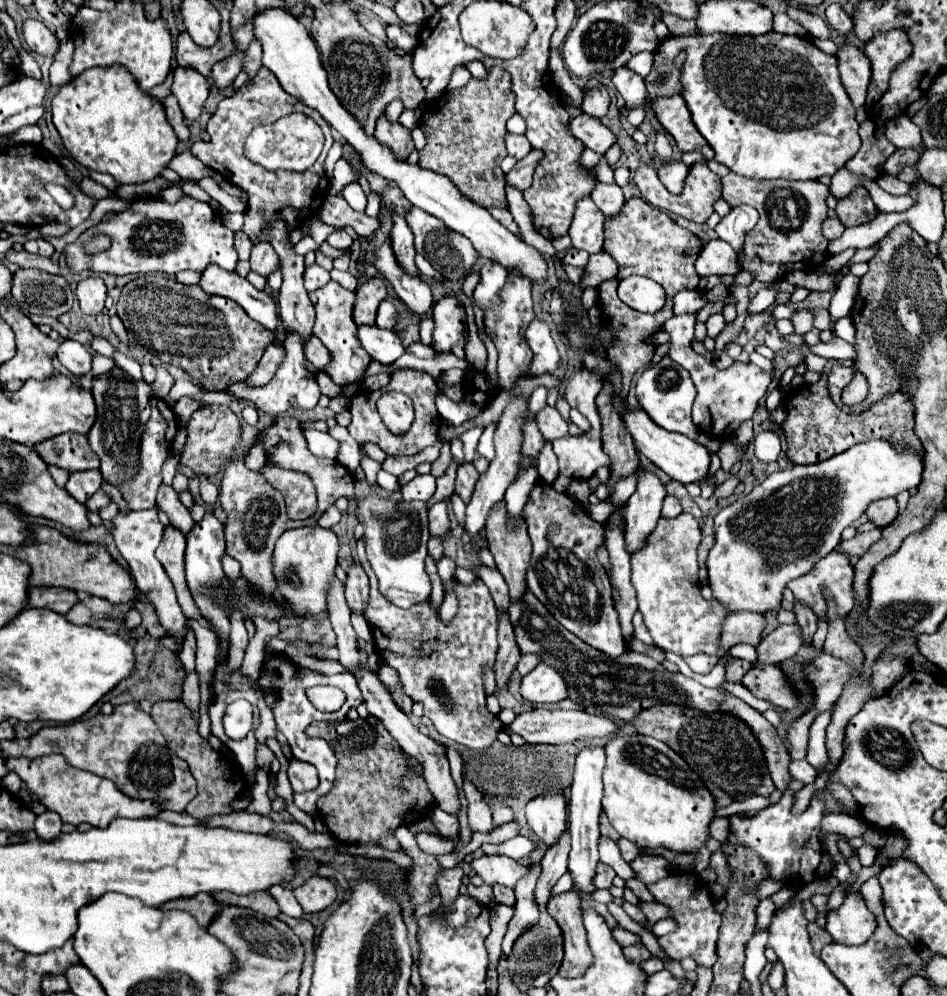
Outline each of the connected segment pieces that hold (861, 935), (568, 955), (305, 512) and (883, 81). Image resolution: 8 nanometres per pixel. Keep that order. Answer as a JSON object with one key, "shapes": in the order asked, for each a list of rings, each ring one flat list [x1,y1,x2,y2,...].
{"shapes":[[[849,892,845,902,827,914,827,932,839,944,863,944,877,928,875,914,867,908,861,892]],[[565,892,549,900,547,910,561,924,565,938,565,958,561,964,561,976,583,976,591,966,591,948,587,948,587,934,583,928,583,914,579,912,579,896]],[[263,468,263,476,281,490,287,502,287,514,291,520,307,520,317,510,317,496,315,486,311,484,309,476,303,476,301,472,293,470,281,470,281,468]],[[885,32,883,36,875,36,871,44,865,44,865,54,871,60,871,84,867,90,867,104,877,102,889,88,891,72,909,58,911,42,903,32]]]}

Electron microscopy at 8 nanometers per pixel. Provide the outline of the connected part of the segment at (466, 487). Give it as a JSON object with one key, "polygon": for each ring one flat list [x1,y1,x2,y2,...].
{"polygon":[[461,464,459,466,457,480,455,480,455,492,461,496,461,500,465,504,469,504,469,500,471,500,471,494,473,494,477,478,479,478,479,472,475,470,473,464]]}

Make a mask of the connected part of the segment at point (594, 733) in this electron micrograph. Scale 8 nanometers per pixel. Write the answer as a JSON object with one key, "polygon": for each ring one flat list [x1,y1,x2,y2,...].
{"polygon":[[537,708,537,710,531,710,531,712,519,714,515,718,515,722,511,726,507,726,507,730,513,730,513,732,521,734,531,744,567,744,567,742,579,742,579,740,583,742,583,740,611,736,619,728,617,728,615,722,611,722,611,720,607,720,603,716,587,714,581,708,577,708,577,710,545,710,545,708]]}

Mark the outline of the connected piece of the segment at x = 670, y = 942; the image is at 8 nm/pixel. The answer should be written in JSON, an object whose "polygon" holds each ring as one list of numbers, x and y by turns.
{"polygon":[[673,868,671,874,655,884,647,886,653,894,655,902,665,904,671,910,671,918,677,923,678,929,659,938,661,948,673,958,681,960,685,956,693,958,699,966,711,968,717,962,717,940,719,940,719,926,721,926,721,914,713,906,713,896,709,894,707,886,701,882,691,870]]}

